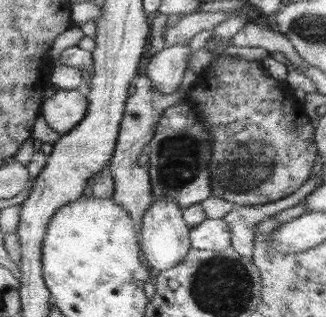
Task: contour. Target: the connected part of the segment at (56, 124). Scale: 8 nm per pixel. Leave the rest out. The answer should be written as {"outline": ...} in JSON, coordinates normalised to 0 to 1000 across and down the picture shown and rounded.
{"outline":[[[181,278],[132,331],[129,363],[181,423],[227,413],[267,372],[279,312],[264,278],[196,284]]]}

